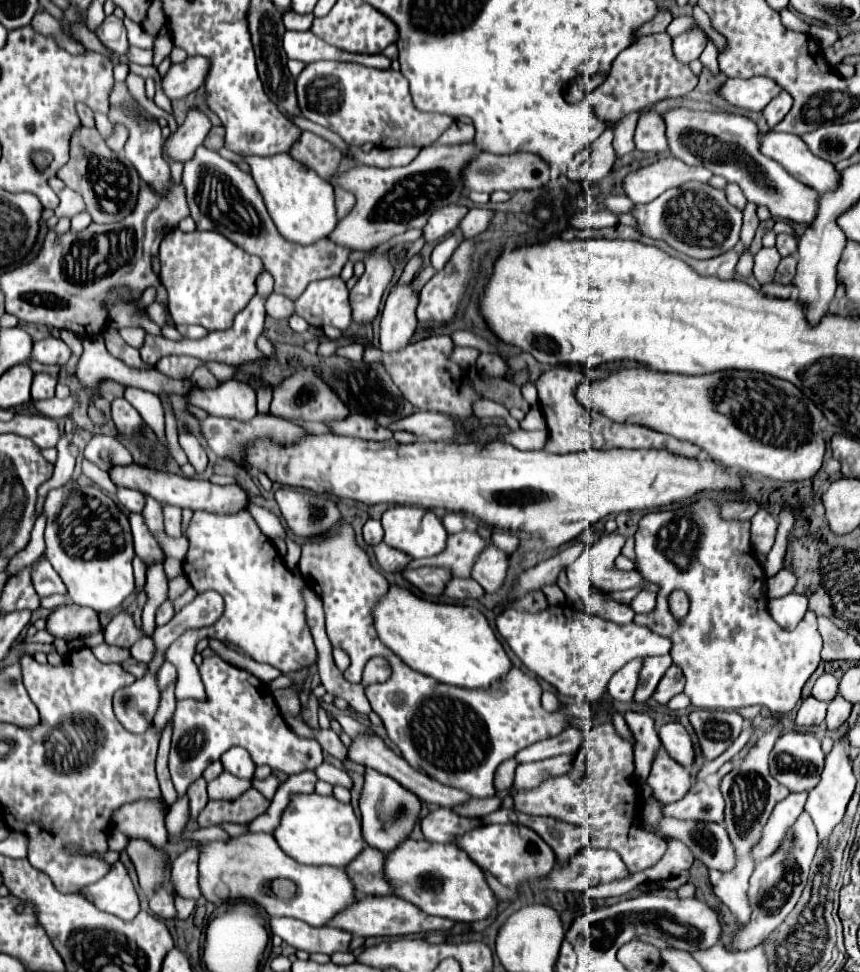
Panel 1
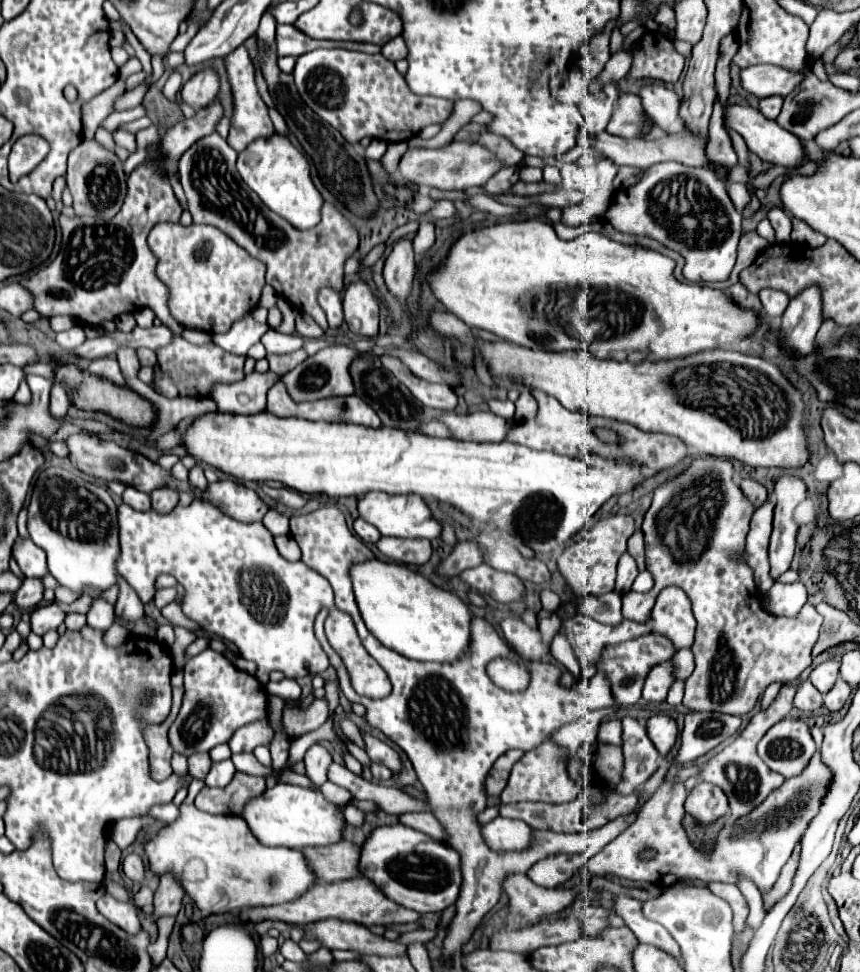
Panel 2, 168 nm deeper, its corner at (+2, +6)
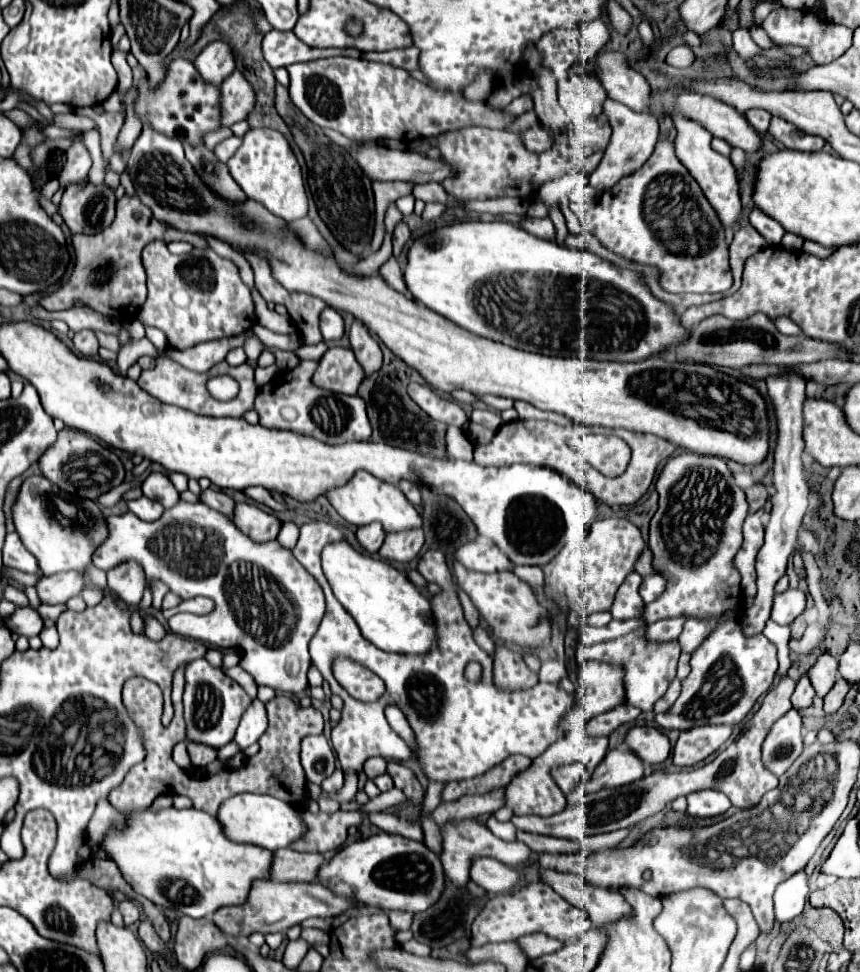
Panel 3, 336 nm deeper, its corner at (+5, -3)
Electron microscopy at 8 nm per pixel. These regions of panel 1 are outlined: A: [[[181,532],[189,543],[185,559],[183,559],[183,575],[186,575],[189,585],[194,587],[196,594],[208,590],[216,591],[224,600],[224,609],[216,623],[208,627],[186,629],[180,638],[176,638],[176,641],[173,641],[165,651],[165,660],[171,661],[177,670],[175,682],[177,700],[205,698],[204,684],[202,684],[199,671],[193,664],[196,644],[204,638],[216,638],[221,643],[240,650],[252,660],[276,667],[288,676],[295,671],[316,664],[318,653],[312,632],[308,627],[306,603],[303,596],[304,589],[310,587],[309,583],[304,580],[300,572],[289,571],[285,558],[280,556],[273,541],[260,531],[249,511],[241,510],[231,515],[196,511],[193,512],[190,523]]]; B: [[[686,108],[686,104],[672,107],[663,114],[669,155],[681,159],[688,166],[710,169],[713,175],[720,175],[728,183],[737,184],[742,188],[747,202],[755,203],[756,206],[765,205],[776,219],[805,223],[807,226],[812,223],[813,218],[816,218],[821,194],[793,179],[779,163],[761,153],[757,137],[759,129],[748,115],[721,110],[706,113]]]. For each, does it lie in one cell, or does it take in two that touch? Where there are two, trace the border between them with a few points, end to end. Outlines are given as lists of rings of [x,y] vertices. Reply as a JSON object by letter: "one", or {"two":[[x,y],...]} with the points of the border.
{"A":"one","B":"one"}

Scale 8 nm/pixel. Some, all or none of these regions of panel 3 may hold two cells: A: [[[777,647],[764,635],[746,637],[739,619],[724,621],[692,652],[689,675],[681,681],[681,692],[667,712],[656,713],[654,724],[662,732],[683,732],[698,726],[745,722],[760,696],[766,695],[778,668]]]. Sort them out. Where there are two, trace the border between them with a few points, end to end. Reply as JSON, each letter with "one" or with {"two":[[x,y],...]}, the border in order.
{"A":"one"}

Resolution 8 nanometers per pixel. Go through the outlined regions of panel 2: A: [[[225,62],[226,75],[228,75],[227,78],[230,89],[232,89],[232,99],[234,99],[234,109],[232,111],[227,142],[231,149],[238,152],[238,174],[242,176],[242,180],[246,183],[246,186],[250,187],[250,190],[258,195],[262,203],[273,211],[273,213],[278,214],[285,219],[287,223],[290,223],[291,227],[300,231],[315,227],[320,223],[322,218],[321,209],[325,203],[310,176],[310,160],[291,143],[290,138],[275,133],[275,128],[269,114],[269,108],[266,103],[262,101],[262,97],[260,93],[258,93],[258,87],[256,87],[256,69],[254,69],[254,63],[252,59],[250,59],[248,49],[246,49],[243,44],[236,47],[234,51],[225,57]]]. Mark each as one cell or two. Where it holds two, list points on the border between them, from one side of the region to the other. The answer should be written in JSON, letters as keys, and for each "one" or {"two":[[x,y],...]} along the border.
{"A":{"two":[[274,131],[265,138],[252,140],[238,153]]}}

